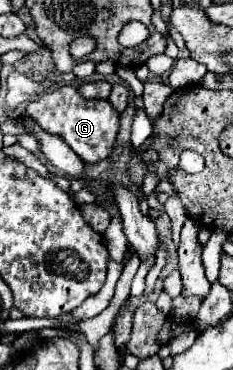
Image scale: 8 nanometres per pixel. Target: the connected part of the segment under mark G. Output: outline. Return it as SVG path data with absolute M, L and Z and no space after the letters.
M63 86L55 90L53 94L43 96L37 102L29 102L25 112L25 118L31 118L41 126L41 130L47 130L47 134L55 134L67 142L67 146L85 162L95 164L105 160L111 154L113 142L119 132L119 114L113 110L111 102L107 100L85 100L73 86Z

